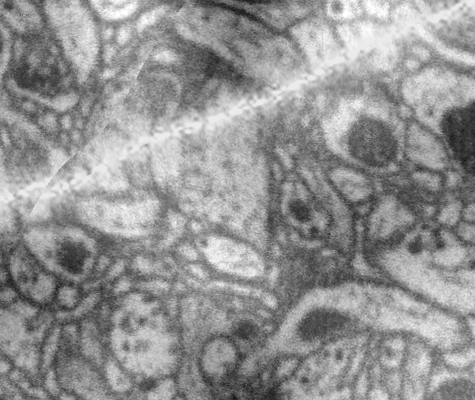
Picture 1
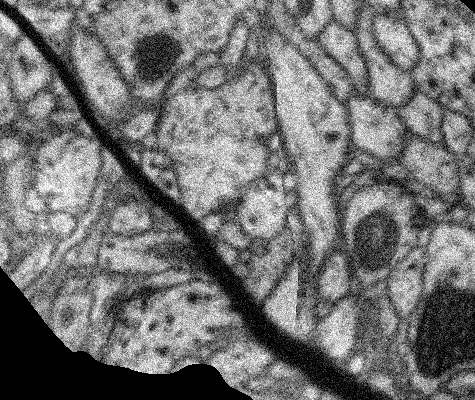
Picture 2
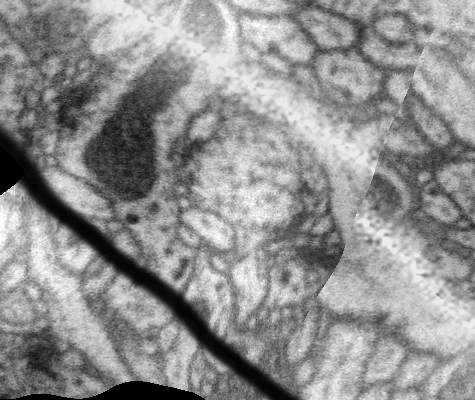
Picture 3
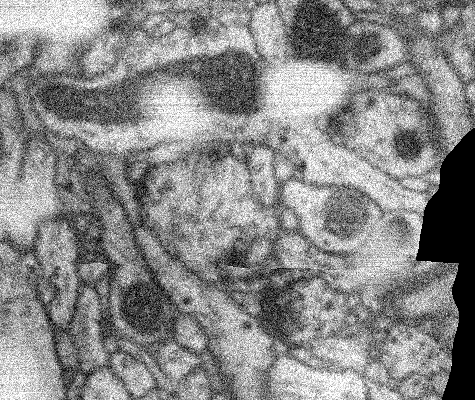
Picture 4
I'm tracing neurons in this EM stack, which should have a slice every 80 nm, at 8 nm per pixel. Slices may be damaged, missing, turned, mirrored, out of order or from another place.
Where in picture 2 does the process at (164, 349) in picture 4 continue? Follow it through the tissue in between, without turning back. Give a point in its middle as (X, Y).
(338, 329)

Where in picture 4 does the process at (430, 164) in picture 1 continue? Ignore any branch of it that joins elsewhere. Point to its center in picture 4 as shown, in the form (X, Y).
(139, 379)

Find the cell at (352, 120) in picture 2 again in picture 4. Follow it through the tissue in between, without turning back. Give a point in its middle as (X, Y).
(57, 246)

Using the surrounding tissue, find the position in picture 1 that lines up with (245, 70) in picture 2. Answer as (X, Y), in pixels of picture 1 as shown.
(213, 98)

